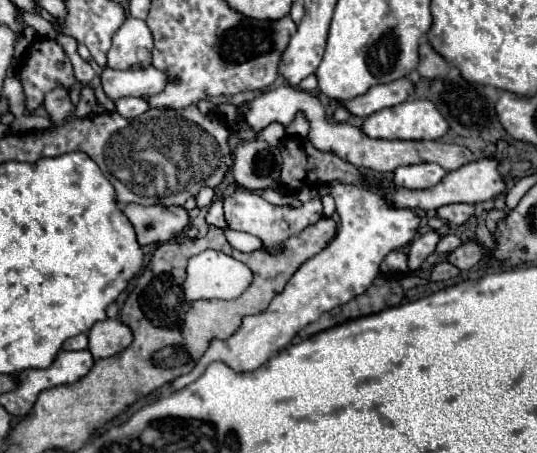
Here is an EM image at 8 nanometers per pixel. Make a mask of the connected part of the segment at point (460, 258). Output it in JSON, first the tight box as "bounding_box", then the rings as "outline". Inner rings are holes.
{"bounding_box":[449,243,485,271],"outline":[[[463,243],[461,247],[457,247],[455,251],[451,251],[449,253],[449,263],[451,265],[455,265],[457,269],[461,269],[461,271],[467,271],[467,269],[471,269],[475,263],[479,263],[481,259],[483,259],[483,255],[485,255],[485,249],[479,245],[479,243]]]}

